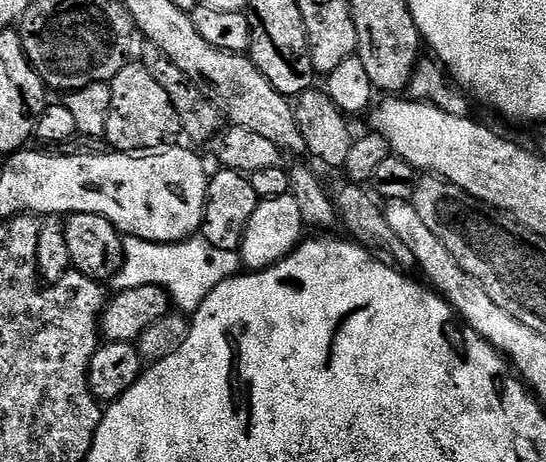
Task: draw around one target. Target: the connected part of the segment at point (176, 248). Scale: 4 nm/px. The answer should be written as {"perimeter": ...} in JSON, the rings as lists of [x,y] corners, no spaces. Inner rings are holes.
{"perimeter":[[[127,237],[123,241],[123,264],[115,274],[113,286],[116,292],[141,289],[141,285],[164,287],[180,312],[194,313],[221,281],[232,279],[240,271],[239,251],[217,249],[217,245],[209,245],[202,237],[184,239],[181,243],[154,243]]]}

